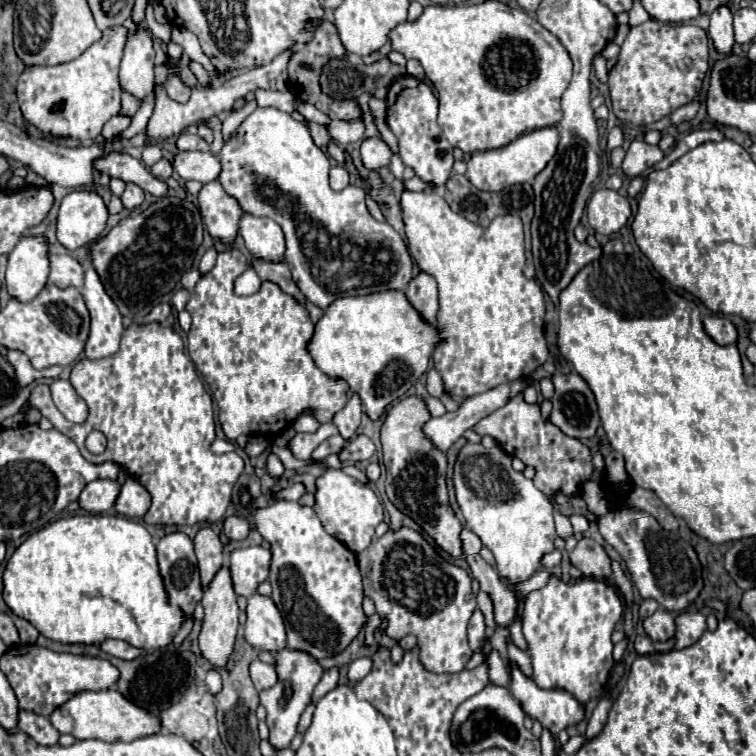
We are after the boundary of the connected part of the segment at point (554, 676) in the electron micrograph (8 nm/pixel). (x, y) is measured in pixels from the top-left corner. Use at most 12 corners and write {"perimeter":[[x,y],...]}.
{"perimeter":[[552,575],[522,633],[536,685],[580,705],[614,669],[616,589]]}

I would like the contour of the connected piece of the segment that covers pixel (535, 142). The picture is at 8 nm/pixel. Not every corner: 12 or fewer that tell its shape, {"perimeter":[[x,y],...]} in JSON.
{"perimeter":[[556,127],[520,135],[466,161],[470,183],[530,183],[554,157]]}

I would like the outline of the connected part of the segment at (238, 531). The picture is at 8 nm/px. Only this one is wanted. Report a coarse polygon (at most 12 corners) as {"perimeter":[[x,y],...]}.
{"perimeter":[[234,515],[224,521],[228,539],[242,541],[250,533],[246,519]]}

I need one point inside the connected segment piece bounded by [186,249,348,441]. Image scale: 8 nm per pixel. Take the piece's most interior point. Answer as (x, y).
(251, 350)

